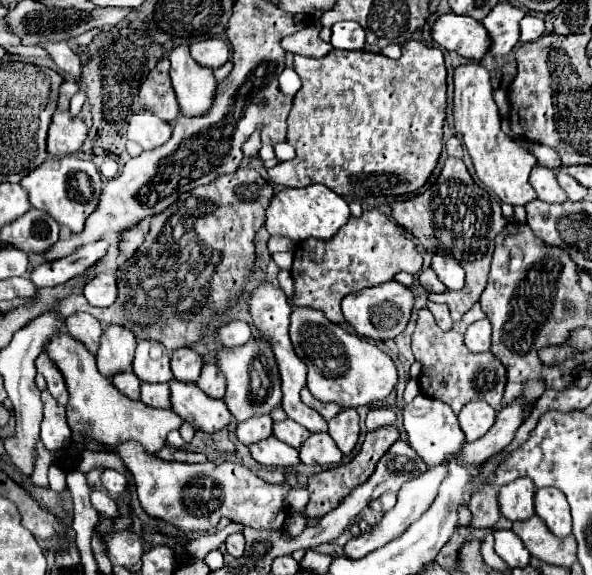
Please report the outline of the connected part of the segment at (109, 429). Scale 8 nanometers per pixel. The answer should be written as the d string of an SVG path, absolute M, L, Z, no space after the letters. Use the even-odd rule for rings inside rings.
M69 333L53 337L53 341L45 347L45 353L49 353L49 357L59 367L59 371L65 375L67 381L67 389L69 389L67 421L73 431L73 443L77 451L83 449L81 439L89 435L95 441L103 443L105 447L117 447L117 443L133 439L139 441L147 451L155 453L165 445L167 433L183 425L183 421L173 409L155 409L141 401L127 399L123 393L119 393L111 383L111 379L103 377L97 371L95 357Z

